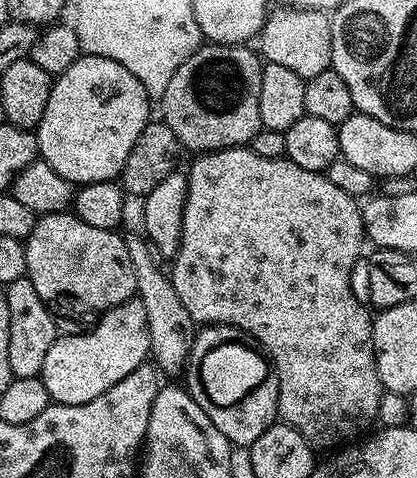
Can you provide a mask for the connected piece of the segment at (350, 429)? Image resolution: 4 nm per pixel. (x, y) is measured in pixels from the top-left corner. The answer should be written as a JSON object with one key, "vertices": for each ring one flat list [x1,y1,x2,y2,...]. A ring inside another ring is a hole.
{"vertices":[[247,145,232,146,228,150,212,150,209,154,196,154,193,159,192,167,187,167,186,170,188,191,182,212,182,240,176,257,170,262,172,266,170,277,174,284,174,292,178,292,178,300,182,300,186,312,190,312,193,323,233,326,243,334,247,334,263,351,276,372,278,380,276,408,283,425,293,426,314,448,320,446,340,448,359,439,365,433,363,430,376,422,382,393,372,343,373,315,368,314,369,307,359,302,350,288,350,272,362,256,363,250,360,249,366,246,361,203,346,192,342,192,342,188,330,184,327,173,309,172,306,168,298,168,298,164,294,164,286,156,283,158,258,156,258,152,254,152]]}

